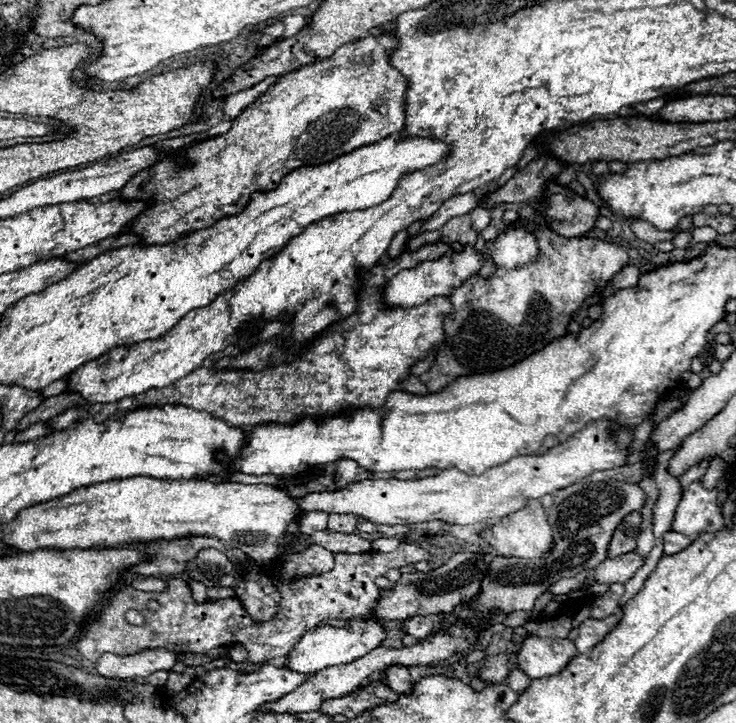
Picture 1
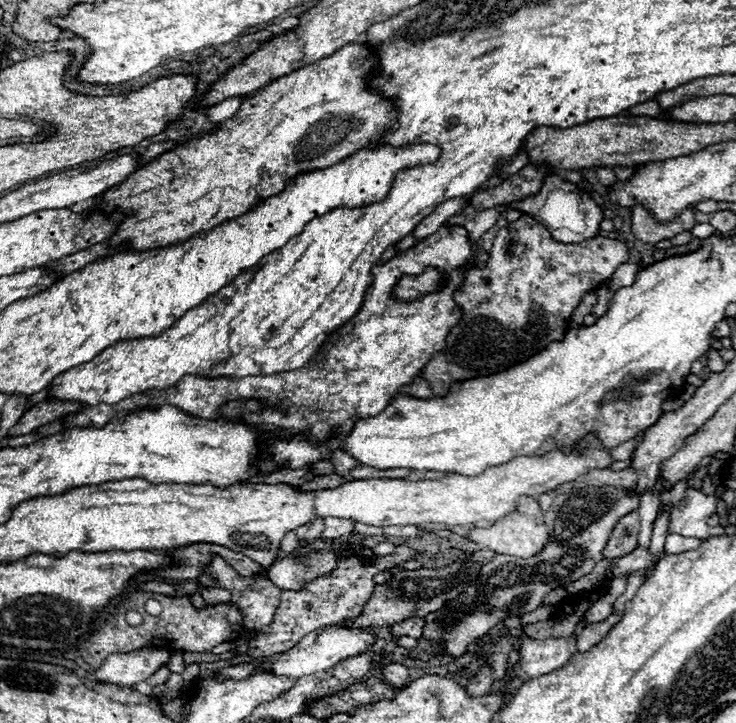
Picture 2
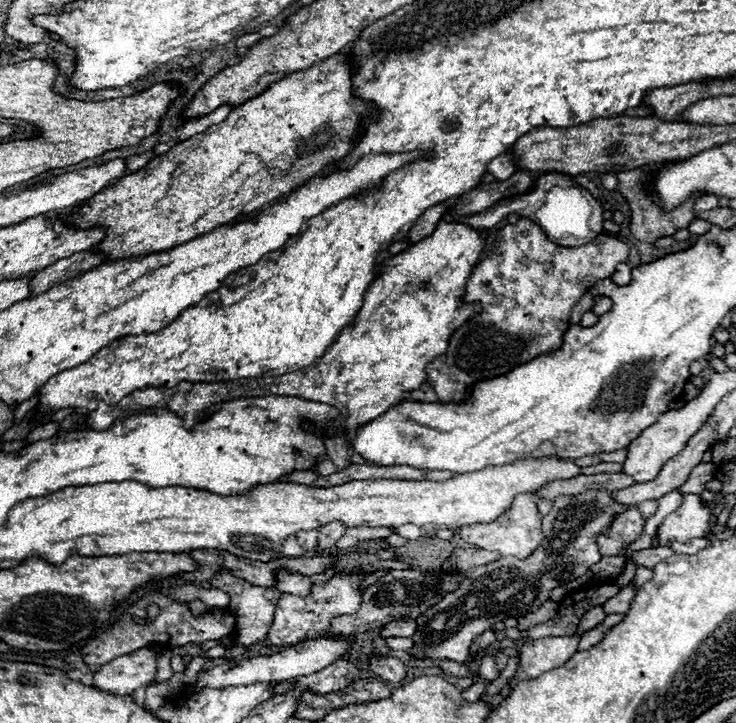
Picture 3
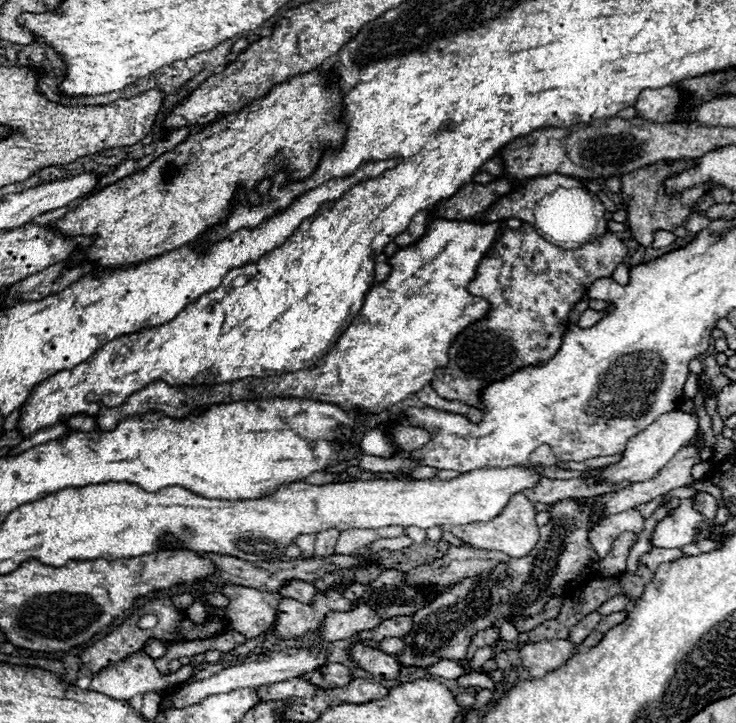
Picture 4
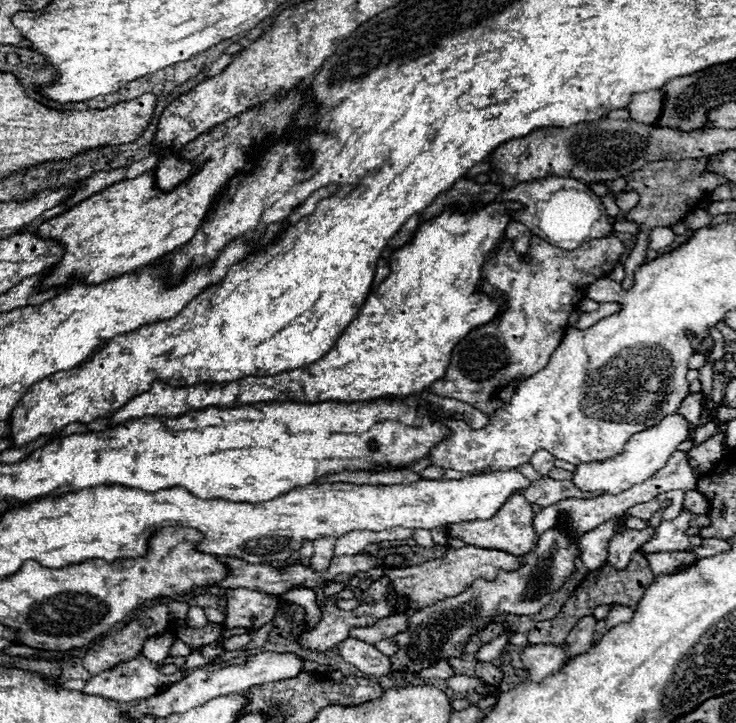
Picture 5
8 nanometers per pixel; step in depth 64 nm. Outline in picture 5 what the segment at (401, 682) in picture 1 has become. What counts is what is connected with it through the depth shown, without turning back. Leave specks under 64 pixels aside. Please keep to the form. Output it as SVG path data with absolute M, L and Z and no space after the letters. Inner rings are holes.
M346 638L338 644L338 654L352 666L356 666L364 674L372 676L388 676L392 674L392 662L380 650L376 650L368 642L360 642L356 638Z

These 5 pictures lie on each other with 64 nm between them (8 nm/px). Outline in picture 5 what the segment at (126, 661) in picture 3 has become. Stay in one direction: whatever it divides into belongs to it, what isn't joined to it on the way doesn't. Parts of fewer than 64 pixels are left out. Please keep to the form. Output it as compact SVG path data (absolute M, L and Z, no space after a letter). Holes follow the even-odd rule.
M138 654L136 658L132 658L128 662L120 662L120 666L114 666L112 670L104 670L104 674L92 676L82 692L84 694L98 694L98 696L104 696L104 698L110 698L110 700L116 700L116 702L124 704L124 702L130 702L130 700L148 698L148 696L164 692L170 684L180 682L188 674L186 670L188 670L188 666L184 664L184 668L180 668L174 676L162 676L162 672L157 670L146 656Z

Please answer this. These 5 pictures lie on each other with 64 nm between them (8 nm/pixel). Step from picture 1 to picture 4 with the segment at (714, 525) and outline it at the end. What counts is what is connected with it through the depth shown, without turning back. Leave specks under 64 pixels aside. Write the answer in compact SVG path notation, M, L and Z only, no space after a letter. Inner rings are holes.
M684 498L680 506L656 526L656 532L652 536L652 546L654 548L682 548L694 542L704 520L706 516L694 508L694 500Z

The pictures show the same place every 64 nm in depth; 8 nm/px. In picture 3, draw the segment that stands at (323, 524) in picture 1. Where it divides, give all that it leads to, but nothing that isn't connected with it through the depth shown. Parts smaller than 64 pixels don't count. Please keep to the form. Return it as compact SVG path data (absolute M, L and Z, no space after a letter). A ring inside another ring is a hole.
M314 528L314 530L300 530L298 534L296 534L296 538L298 538L298 544L304 548L304 550L314 550L316 548L316 544L318 544L318 532L320 532L320 528Z

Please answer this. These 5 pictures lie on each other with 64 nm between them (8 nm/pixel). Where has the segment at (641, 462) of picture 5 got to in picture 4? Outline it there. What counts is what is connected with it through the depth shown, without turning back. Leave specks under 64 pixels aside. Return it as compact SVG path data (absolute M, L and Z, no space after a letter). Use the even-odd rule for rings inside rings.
M682 410L676 412L668 412L662 414L652 426L644 428L640 434L636 434L636 438L632 438L622 454L622 460L618 464L610 464L606 466L598 478L604 480L606 484L618 484L622 480L628 482L646 482L650 478L654 478L658 474L658 470L662 470L670 458L688 442L696 436L698 432L698 416L696 414L688 414Z

